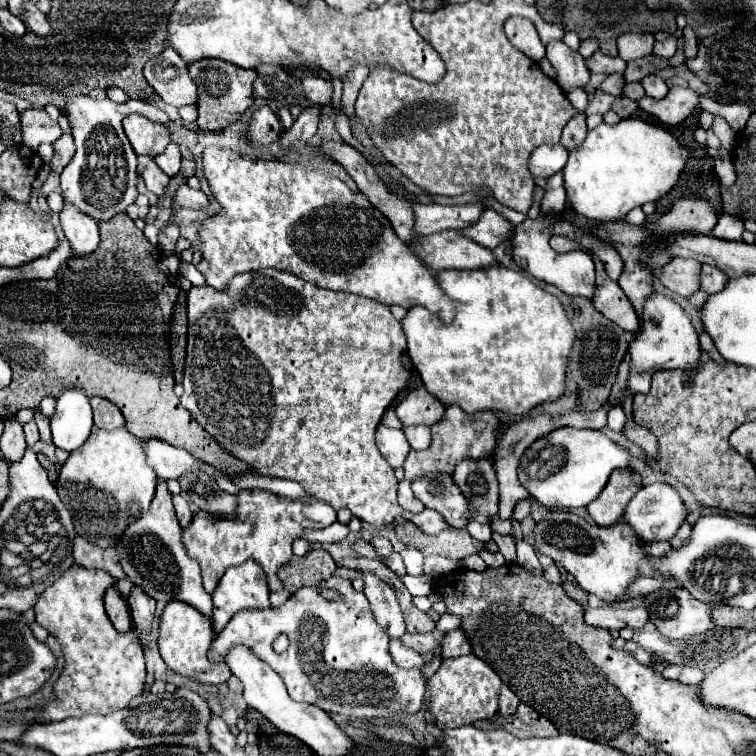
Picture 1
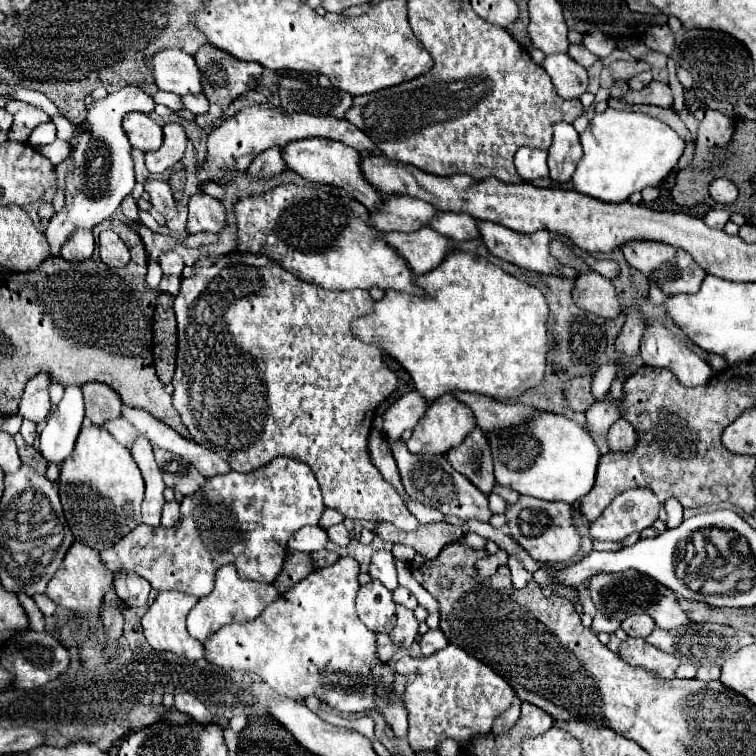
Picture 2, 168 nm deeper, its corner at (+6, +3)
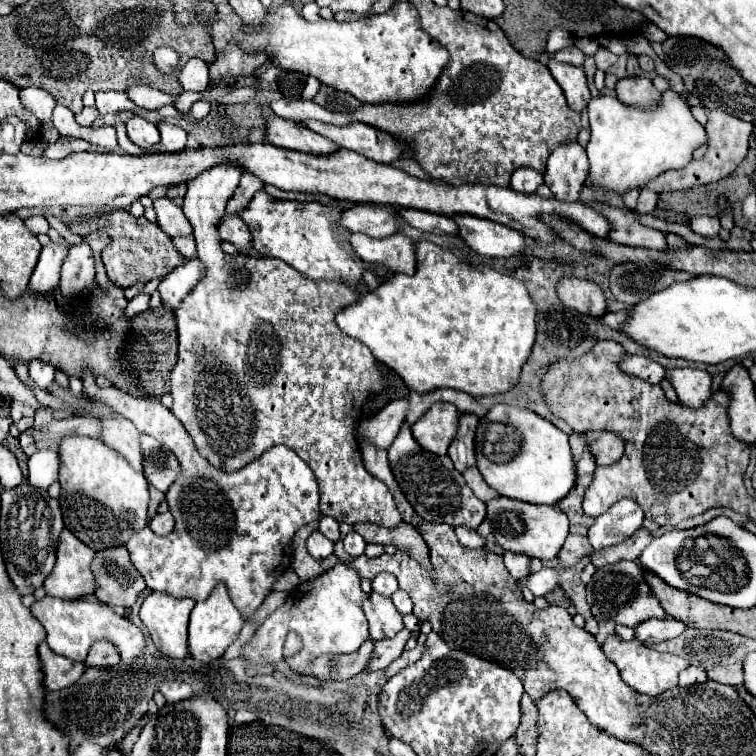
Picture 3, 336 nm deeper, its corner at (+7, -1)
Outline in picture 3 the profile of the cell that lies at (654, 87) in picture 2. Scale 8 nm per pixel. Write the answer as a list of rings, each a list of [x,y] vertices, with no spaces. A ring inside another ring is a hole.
[[[626,76],[626,78],[618,80],[616,96],[624,104],[652,106],[654,102],[658,102],[660,92],[654,88],[652,80],[648,80],[644,76]]]

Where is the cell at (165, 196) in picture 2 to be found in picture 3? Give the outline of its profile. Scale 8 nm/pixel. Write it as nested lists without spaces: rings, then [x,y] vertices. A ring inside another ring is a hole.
[[[166,196],[154,200],[154,210],[158,214],[158,226],[168,236],[192,236],[192,226],[188,224],[188,218],[184,216],[182,208],[174,206]]]

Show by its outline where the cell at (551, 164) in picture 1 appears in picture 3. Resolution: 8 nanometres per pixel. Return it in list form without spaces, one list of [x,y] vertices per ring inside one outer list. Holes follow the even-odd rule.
[[[518,168],[510,180],[510,188],[520,194],[534,194],[540,184],[542,184],[542,174],[530,168]]]

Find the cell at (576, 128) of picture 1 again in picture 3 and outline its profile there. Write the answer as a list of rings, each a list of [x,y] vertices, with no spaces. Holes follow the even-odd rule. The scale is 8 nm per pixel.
[[[562,144],[548,158],[544,184],[556,200],[576,202],[588,178],[588,158],[580,144]]]

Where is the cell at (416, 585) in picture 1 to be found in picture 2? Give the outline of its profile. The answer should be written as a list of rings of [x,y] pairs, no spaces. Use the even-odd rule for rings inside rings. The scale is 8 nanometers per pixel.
[[[385,548],[373,552],[369,574],[371,574],[371,578],[379,580],[389,590],[395,590],[399,586],[397,584],[397,570],[395,570],[393,554],[389,550],[385,550]]]

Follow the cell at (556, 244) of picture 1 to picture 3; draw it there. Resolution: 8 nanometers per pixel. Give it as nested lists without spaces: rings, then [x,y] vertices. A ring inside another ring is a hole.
[[[564,276],[558,284],[558,298],[572,310],[590,314],[594,318],[602,318],[606,312],[606,300],[600,290],[600,286],[592,280],[580,280],[580,278],[568,278]]]

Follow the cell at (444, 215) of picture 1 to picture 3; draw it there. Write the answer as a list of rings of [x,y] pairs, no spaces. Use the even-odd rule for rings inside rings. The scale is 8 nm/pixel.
[[[364,204],[344,210],[340,216],[340,224],[348,232],[362,232],[372,238],[386,238],[398,232],[396,218],[398,214],[390,212],[388,208]]]

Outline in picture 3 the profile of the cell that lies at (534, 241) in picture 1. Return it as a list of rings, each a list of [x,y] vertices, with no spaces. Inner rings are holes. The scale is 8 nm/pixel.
[[[454,214],[452,220],[458,226],[458,236],[482,256],[510,258],[518,254],[530,254],[526,250],[524,234],[512,232],[512,228],[504,228],[504,224],[492,224],[492,220],[460,214]]]

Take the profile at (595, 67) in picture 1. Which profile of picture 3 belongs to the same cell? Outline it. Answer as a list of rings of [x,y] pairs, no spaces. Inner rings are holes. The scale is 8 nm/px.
[[[568,46],[568,48],[562,48],[558,50],[554,56],[554,60],[558,62],[566,62],[566,64],[574,64],[574,66],[582,66],[584,62],[584,54],[576,48],[576,46]]]

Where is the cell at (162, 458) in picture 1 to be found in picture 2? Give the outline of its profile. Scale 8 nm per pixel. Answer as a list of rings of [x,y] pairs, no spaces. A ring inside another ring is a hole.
[[[115,418],[115,420],[111,420],[111,422],[107,422],[105,424],[105,430],[107,432],[111,432],[123,446],[127,446],[127,448],[131,448],[131,444],[137,440],[137,436],[139,436],[139,430],[131,424],[131,422],[127,422],[125,418]]]

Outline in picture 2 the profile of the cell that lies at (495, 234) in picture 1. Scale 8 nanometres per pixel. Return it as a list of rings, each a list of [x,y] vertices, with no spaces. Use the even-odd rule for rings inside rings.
[[[443,212],[441,216],[437,216],[437,220],[431,224],[431,228],[435,228],[437,232],[443,232],[445,236],[453,238],[453,240],[479,240],[479,228],[477,228],[477,220],[469,214],[455,214],[455,212]]]

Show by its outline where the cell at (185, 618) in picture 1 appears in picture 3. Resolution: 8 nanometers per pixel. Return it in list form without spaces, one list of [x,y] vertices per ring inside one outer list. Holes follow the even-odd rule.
[[[162,592],[146,596],[140,618],[148,628],[156,648],[172,658],[188,654],[188,616],[194,608],[192,598],[174,598]]]

